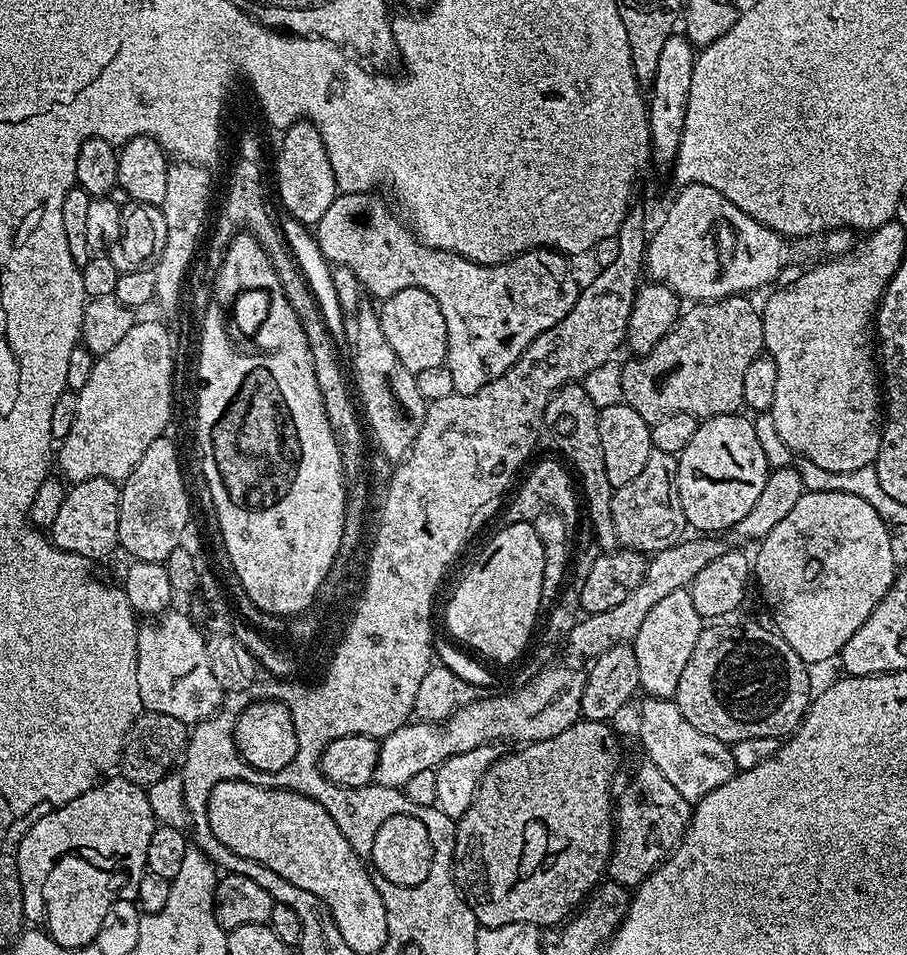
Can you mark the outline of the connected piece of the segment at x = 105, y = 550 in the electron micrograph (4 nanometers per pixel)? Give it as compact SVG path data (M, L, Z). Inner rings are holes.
M90 478L80 484L72 484L59 507L58 516L50 529L50 539L62 550L84 556L97 562L112 551L117 551L118 510L120 509L120 484L106 478Z

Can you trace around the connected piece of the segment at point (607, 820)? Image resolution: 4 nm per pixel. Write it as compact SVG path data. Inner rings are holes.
M579 718L567 726L560 734L544 741L525 743L517 752L501 755L499 760L486 770L479 790L476 791L474 802L456 825L456 849L452 855L454 875L464 901L470 906L477 925L481 928L506 926L510 922L526 922L537 926L563 924L580 905L587 900L596 885L605 879L608 871L608 860L612 856L612 841L614 839L614 791L612 779L616 776L616 736L609 725L602 720L586 720Z

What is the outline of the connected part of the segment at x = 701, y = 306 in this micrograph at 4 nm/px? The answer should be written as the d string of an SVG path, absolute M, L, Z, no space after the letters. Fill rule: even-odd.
M747 295L727 296L721 300L705 300L685 307L680 319L650 351L633 355L622 364L623 403L629 404L649 426L668 415L690 414L697 418L731 416L744 408L742 386L746 370L754 358L765 351L764 317L761 309L751 304Z

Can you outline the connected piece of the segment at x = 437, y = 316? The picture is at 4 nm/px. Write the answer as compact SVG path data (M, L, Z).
M403 288L398 294L387 296L378 308L382 331L390 347L397 355L398 361L406 366L406 370L415 374L432 372L435 368L443 369L448 359L448 339L446 338L446 318L442 318L442 310L438 302L434 302L434 294L426 294L421 288Z

